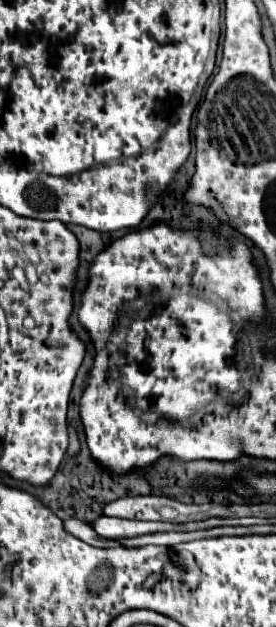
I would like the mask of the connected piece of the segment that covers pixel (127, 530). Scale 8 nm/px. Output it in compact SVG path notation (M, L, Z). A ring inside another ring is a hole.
M102 515L100 519L92 521L90 527L100 535L100 537L112 537L112 539L122 539L122 537L136 537L136 535L146 535L154 531L196 531L196 529L210 529L216 525L224 525L224 519L206 519L206 521L196 521L196 523L154 523L154 521L130 521L130 519L118 519L118 517L106 517Z

